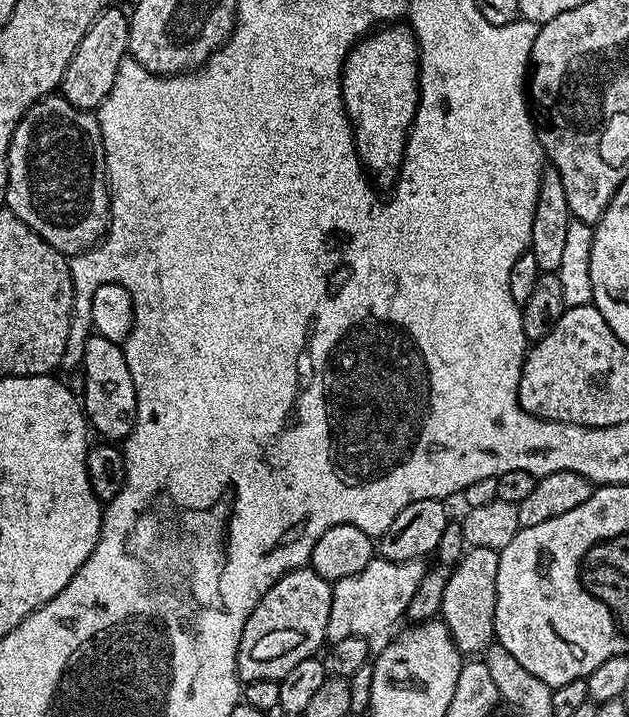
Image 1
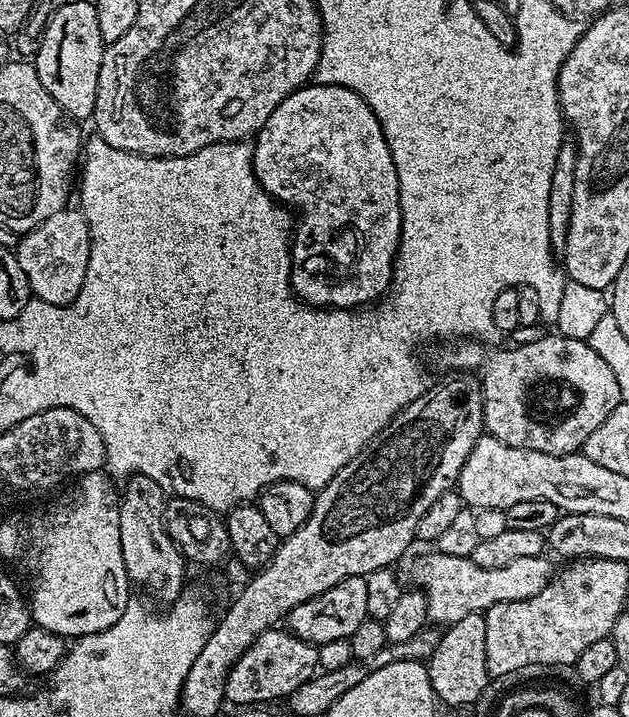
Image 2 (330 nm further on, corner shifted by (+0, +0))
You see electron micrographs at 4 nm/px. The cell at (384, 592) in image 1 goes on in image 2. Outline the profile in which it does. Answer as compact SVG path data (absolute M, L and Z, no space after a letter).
M435 550L429 552L429 556L416 568L416 580L421 584L417 585L428 597L428 619L436 626L453 624L466 618L466 614L485 613L490 606L494 606L498 602L518 602L526 598L534 598L534 594L541 592L551 582L554 575L554 567L552 568L551 562L544 554L530 558L514 558L514 562L497 563L496 568L484 568L488 566L467 556L451 556Z

